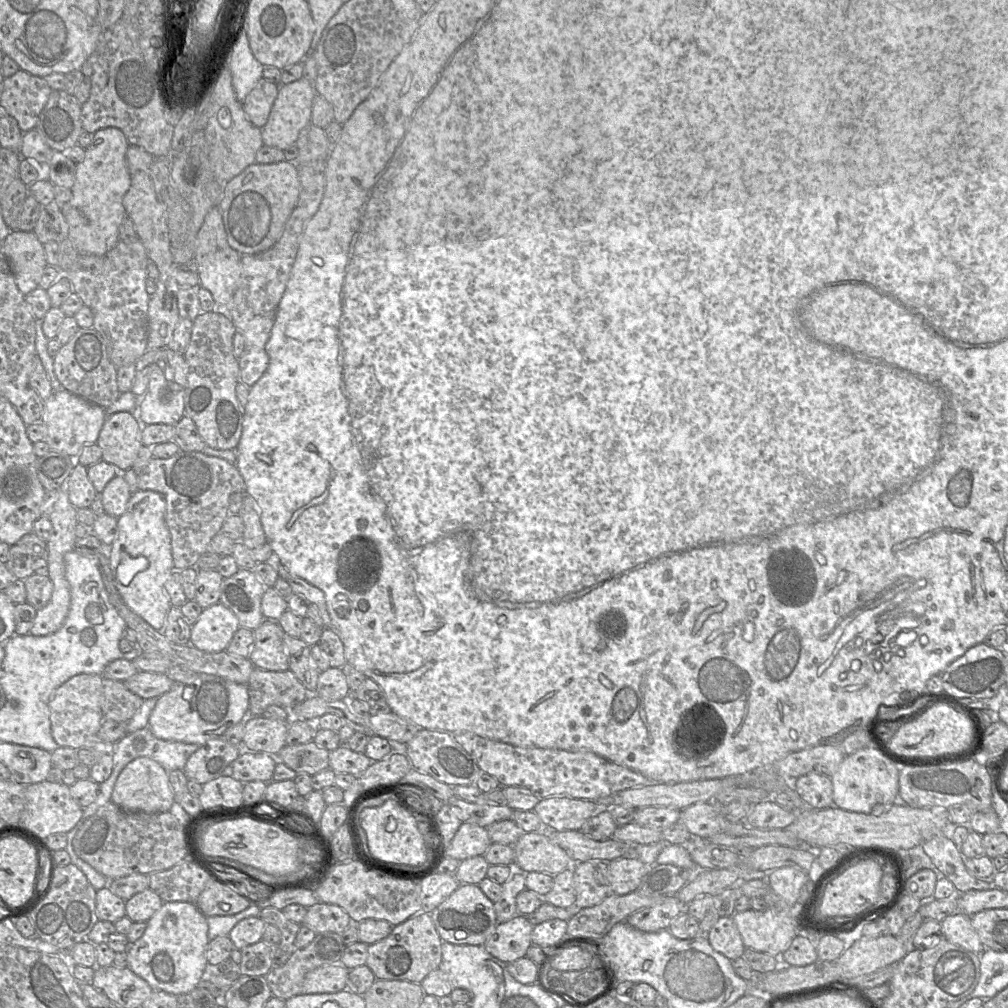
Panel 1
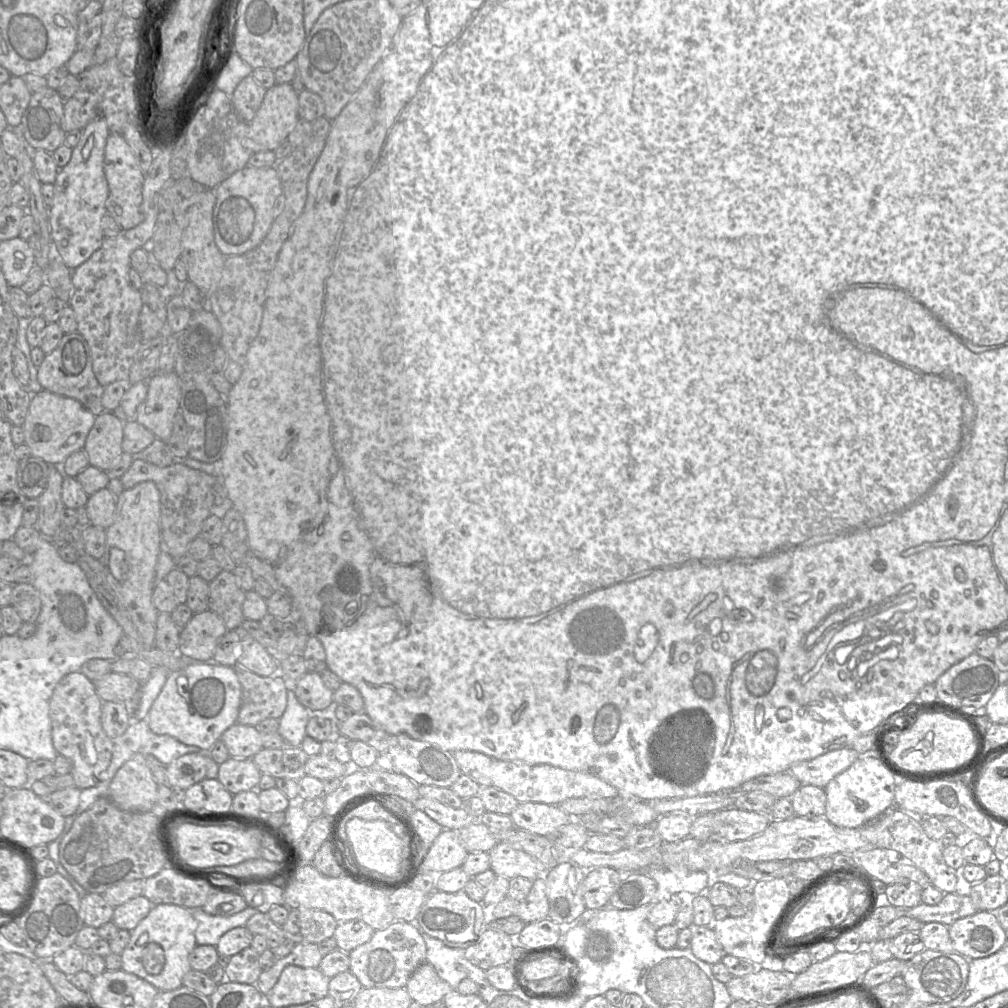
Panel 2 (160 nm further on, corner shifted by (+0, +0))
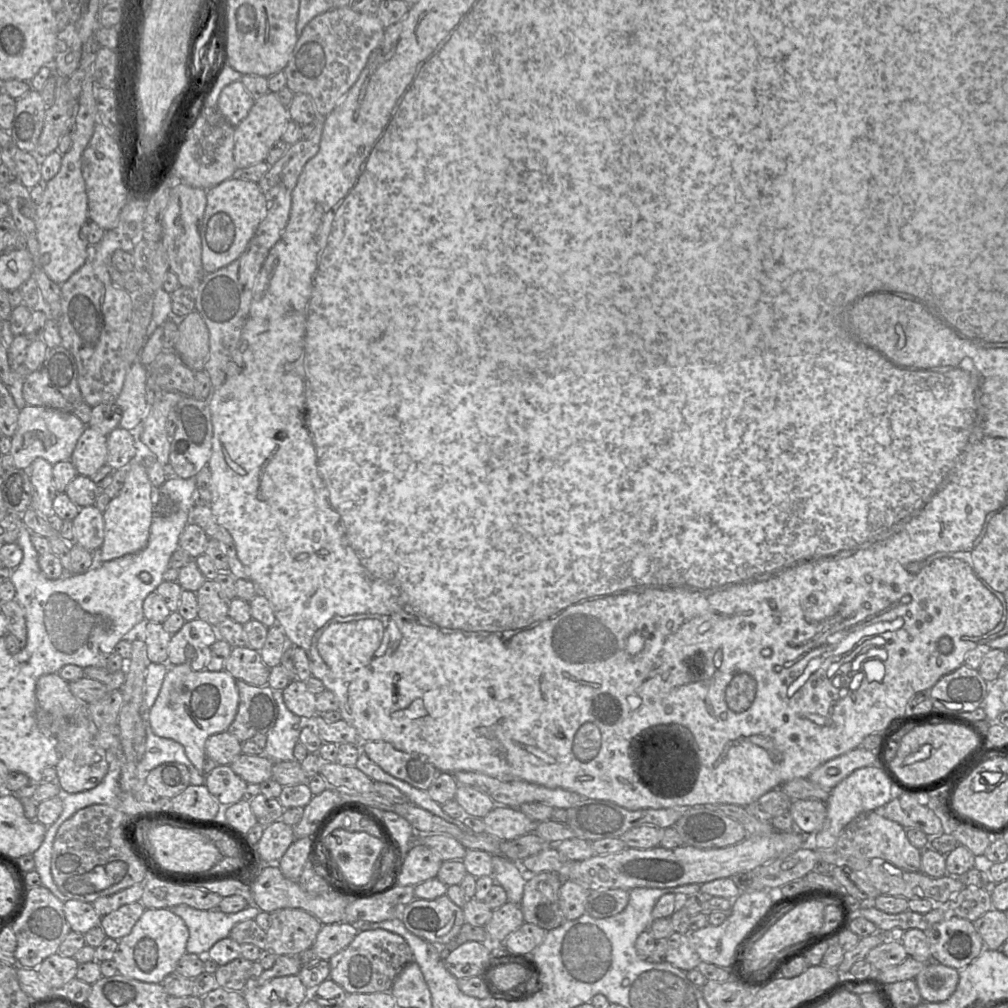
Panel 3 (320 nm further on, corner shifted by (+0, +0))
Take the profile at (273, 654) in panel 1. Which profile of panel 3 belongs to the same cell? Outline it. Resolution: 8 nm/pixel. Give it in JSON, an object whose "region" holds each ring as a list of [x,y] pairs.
{"region":[[[248,647],[233,648],[224,670],[236,680],[259,687],[268,685],[270,668],[257,650]]]}

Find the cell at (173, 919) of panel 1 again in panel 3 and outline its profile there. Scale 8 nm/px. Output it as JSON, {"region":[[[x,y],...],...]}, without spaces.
{"region":[[[167,908],[145,909],[131,932],[118,940],[114,953],[118,973],[145,983],[161,983],[175,972],[182,956],[187,953],[189,930],[184,920]]]}

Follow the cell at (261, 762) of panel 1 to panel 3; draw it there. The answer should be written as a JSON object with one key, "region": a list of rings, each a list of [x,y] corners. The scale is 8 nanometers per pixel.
{"region":[[[218,765],[205,776],[205,785],[223,807],[228,807],[243,799],[248,783],[230,765]]]}

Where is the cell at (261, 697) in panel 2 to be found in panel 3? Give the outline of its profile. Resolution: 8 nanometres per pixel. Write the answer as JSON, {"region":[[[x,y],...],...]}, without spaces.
{"region":[[[236,680],[236,685],[238,711],[227,731],[243,743],[272,729],[278,716],[278,706],[273,689],[268,685],[259,687],[242,680]]]}

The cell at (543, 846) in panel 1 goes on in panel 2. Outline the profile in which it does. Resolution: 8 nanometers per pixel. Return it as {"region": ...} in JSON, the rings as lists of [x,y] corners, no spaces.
{"region":[[[499,842],[489,854],[490,869],[497,876],[508,879],[524,877],[534,881],[539,877],[545,878],[545,872],[548,872],[544,871],[529,854],[505,842]]]}

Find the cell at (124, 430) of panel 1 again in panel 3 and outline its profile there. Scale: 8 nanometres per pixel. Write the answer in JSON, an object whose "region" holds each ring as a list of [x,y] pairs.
{"region":[[[86,426],[72,452],[70,461],[79,475],[90,477],[106,465],[107,436]]]}

